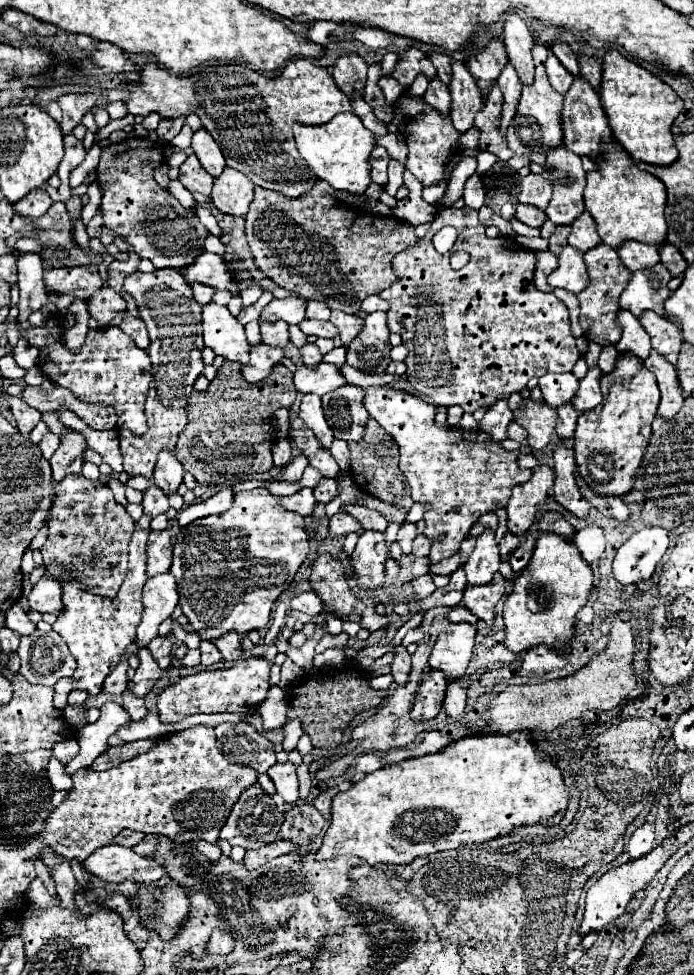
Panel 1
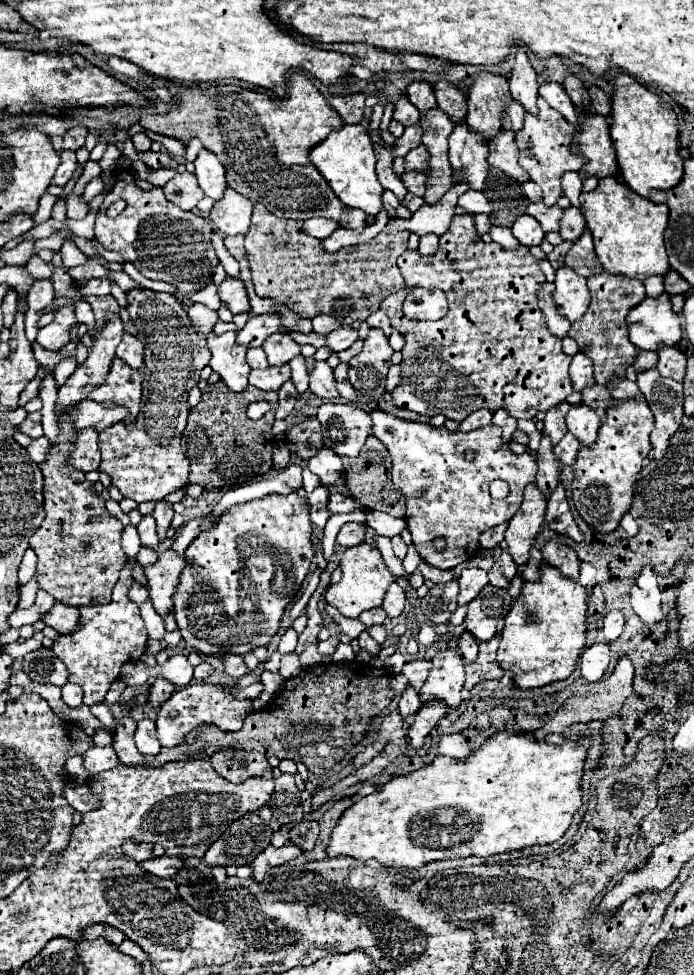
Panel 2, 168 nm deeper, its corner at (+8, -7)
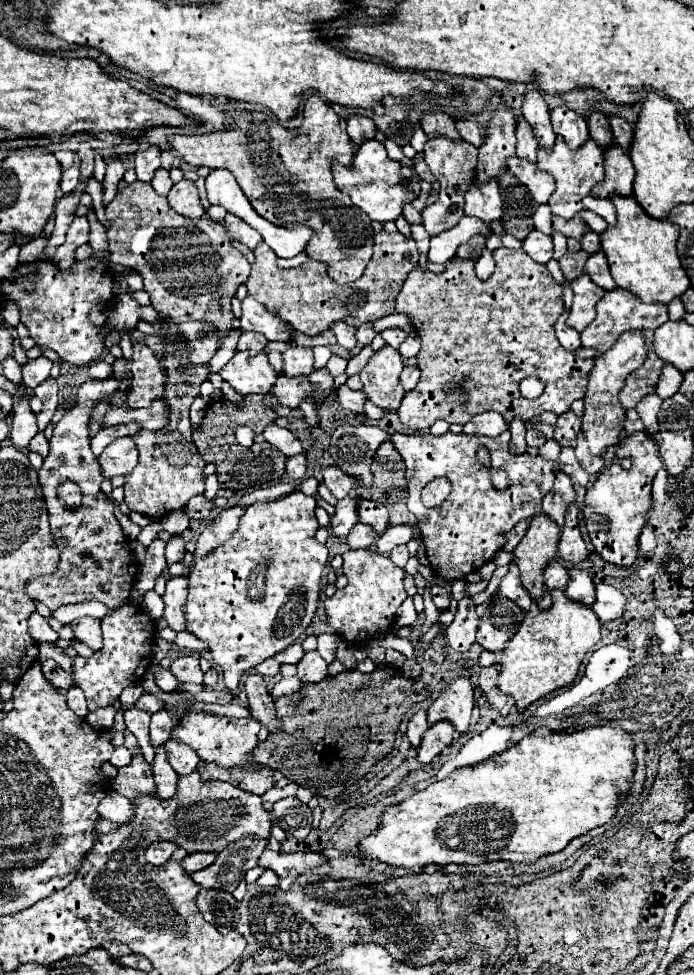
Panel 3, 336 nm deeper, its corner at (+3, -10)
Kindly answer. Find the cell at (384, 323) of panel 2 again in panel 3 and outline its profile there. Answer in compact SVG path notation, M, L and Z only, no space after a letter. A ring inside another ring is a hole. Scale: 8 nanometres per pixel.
M391 327L391 329L381 331L381 337L387 341L387 345L391 345L391 347L395 347L395 349L397 349L397 347L405 341L407 333L405 333L403 329L399 329L399 327Z

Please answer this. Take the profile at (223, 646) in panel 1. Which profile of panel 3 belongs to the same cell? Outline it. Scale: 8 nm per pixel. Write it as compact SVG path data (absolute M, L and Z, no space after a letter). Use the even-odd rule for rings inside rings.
M249 673L245 677L243 689L247 693L247 701L249 701L249 709L251 709L253 717L257 717L263 725L267 725L269 731L281 729L281 723L277 721L273 697L269 695L263 677L261 675L255 675L255 673Z

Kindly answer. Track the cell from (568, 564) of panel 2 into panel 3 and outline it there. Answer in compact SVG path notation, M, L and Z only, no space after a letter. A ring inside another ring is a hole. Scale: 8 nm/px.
M571 567L569 569L569 583L565 587L565 595L569 599L579 601L579 603L591 605L595 601L595 585L593 585L589 573L583 569Z

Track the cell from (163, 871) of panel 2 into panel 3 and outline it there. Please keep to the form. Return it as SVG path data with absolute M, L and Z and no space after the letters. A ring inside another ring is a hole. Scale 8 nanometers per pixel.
M191 853L181 861L181 867L191 875L203 867L209 867L215 861L215 853Z

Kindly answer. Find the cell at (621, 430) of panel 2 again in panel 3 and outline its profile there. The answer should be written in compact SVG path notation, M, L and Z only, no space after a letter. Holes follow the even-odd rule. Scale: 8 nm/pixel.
M635 431L621 439L621 443L615 447L615 457L601 469L593 485L587 489L583 519L595 551L609 563L627 567L635 561L637 539L647 523L645 513L651 507L651 481L661 467L663 463L657 439L647 431ZM623 459L631 461L631 469L621 467Z

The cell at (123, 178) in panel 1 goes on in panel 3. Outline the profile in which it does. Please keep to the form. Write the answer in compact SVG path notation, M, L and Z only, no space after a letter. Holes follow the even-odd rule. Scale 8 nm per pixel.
M135 181L121 189L115 199L105 205L105 215L109 219L107 239L109 239L109 253L111 263L125 265L133 271L137 271L145 281L145 291L151 297L153 307L165 315L171 317L175 323L183 321L211 321L221 337L231 331L231 297L235 295L237 287L247 281L251 265L249 261L231 245L231 239L225 231L225 227L213 219L185 219L177 215L165 197L157 195L149 183Z

